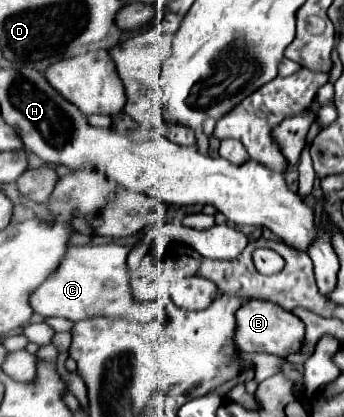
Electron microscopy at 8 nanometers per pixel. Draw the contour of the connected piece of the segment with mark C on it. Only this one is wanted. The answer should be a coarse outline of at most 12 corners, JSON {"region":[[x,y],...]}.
{"region":[[132,245],[66,249],[30,297],[34,313],[150,321],[130,295]]}

